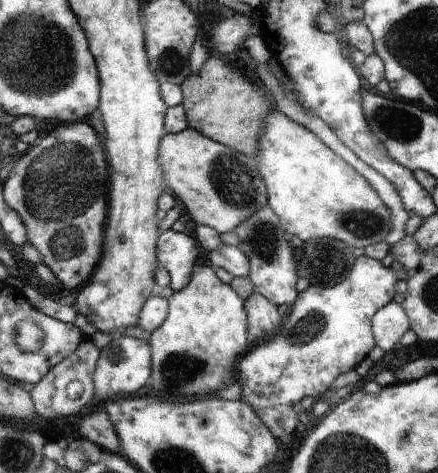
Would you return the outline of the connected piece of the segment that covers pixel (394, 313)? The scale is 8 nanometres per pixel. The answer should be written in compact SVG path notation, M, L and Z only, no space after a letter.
M392 301L376 312L372 328L377 345L386 352L399 344L402 335L411 328L411 322L402 304Z

